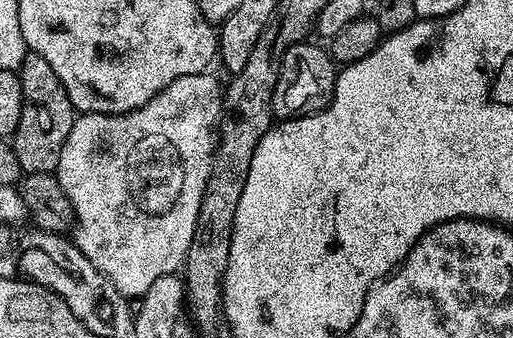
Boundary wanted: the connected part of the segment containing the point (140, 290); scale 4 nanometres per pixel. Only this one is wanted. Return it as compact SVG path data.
M183 75L178 77L162 93L158 93L146 105L132 110L125 115L85 115L77 118L70 129L70 137L66 137L66 145L62 145L62 157L55 169L57 181L62 185L66 197L70 199L74 216L74 242L92 264L107 277L126 297L139 297L158 281L158 277L175 275L183 268L184 258L190 249L190 241L194 237L194 225L198 221L198 205L202 205L202 197L206 193L206 181L210 177L212 155L216 152L218 142L218 124L222 110L222 83L212 75Z

